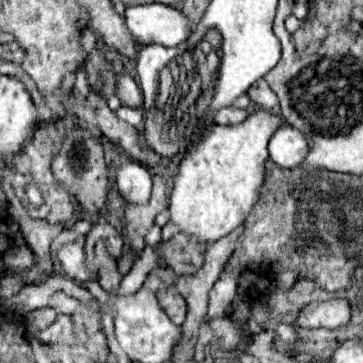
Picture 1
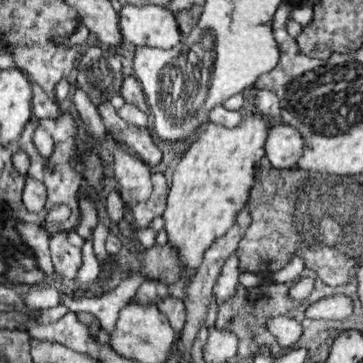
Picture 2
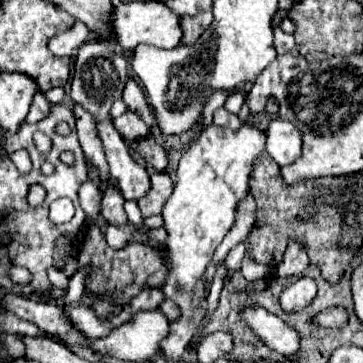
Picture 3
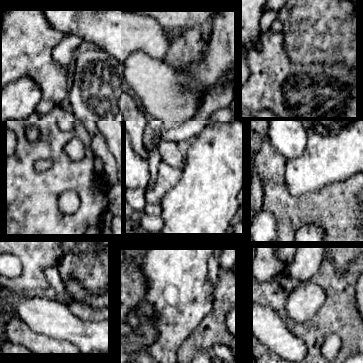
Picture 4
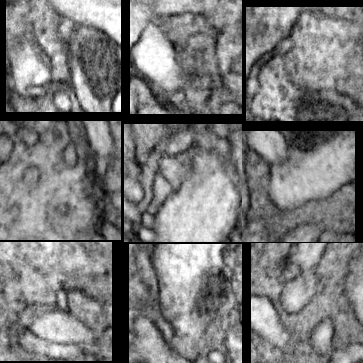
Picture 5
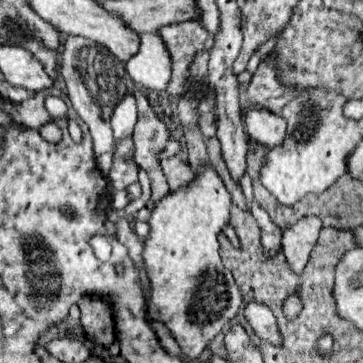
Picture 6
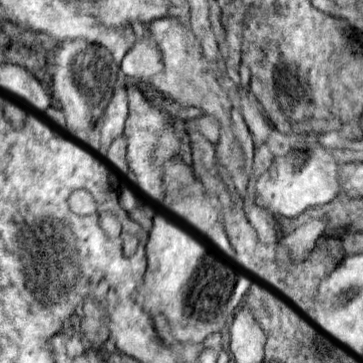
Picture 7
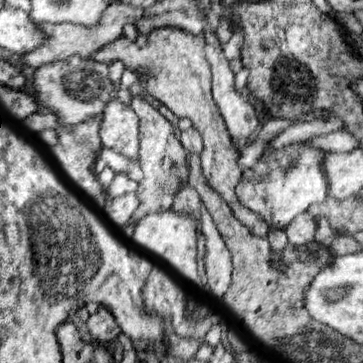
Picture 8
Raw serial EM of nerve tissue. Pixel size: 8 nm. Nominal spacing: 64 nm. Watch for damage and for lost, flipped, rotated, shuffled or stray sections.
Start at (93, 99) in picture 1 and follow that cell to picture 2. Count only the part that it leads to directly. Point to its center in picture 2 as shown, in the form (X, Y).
(138, 140)

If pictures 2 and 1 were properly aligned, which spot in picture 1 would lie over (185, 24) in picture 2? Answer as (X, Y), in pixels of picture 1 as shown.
(191, 22)

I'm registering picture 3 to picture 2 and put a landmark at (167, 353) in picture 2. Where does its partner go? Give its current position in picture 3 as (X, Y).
(166, 350)

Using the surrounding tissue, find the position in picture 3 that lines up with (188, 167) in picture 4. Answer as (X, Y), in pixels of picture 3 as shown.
(184, 177)

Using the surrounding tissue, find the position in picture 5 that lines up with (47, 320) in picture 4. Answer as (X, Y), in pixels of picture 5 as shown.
(49, 325)

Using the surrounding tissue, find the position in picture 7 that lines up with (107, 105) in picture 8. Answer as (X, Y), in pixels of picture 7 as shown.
(103, 97)

